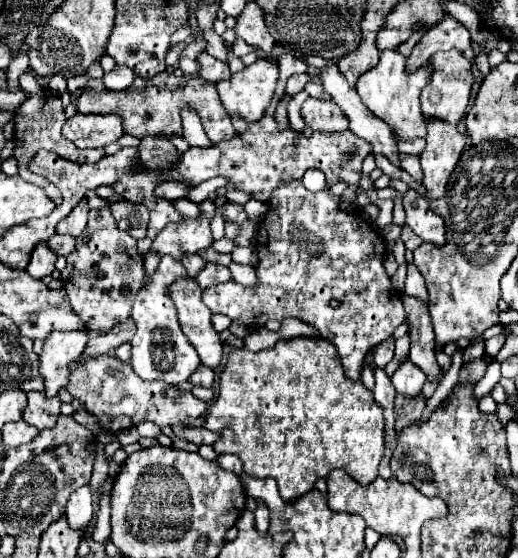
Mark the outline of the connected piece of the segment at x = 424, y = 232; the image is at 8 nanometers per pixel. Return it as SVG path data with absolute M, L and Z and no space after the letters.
M409 189L403 197L403 205L407 213L407 225L415 235L433 245L445 245L445 223L431 211L429 201L423 195Z

